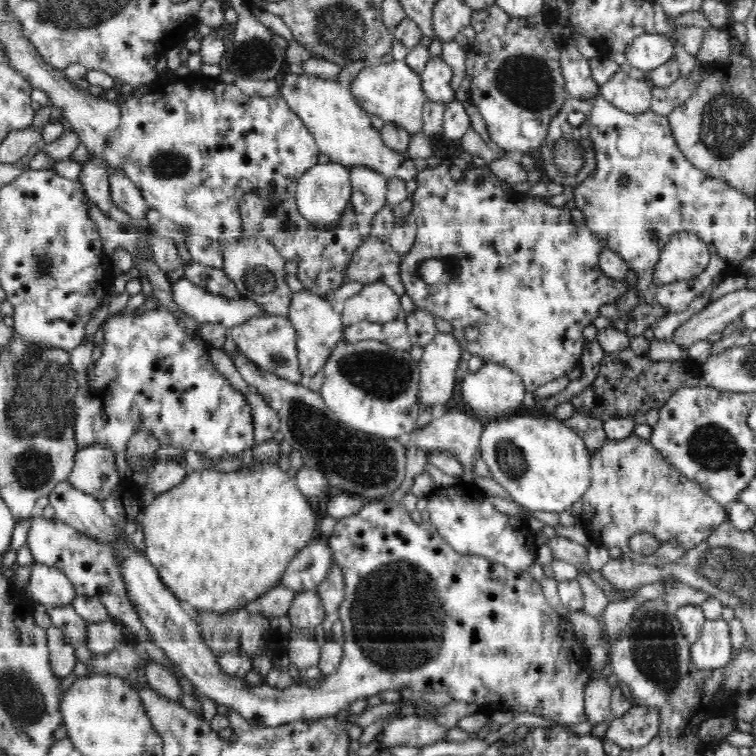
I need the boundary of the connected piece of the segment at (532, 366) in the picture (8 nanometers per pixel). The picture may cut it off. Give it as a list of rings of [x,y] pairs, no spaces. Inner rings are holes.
[[[440,163],[435,167],[428,166],[426,169],[417,172],[415,178],[417,188],[413,195],[410,195],[410,199],[413,201],[411,218],[417,225],[417,238],[412,249],[403,255],[399,269],[401,282],[405,288],[404,292],[407,293],[407,296],[410,296],[413,304],[418,308],[427,310],[438,318],[451,322],[452,334],[459,341],[462,351],[465,350],[471,355],[482,357],[484,363],[496,363],[507,366],[510,370],[521,376],[525,389],[528,392],[534,392],[539,386],[566,376],[574,368],[580,366],[584,346],[587,342],[582,333],[584,328],[590,326],[592,320],[599,316],[598,311],[604,304],[612,304],[615,300],[620,300],[628,292],[628,286],[625,280],[614,280],[602,273],[602,270],[599,268],[599,257],[602,254],[602,250],[604,250],[604,244],[596,238],[586,225],[578,226],[578,224],[575,224],[569,209],[551,206],[540,195],[532,196],[508,190],[508,183],[498,179],[489,166],[477,167],[472,163],[468,164],[468,168],[464,171],[464,178],[457,181],[450,177],[450,173],[448,173],[449,168],[450,165]],[[430,258],[438,258],[446,262],[445,269],[447,270],[448,277],[440,284],[428,285],[424,280],[420,280],[418,274],[416,274],[420,264],[426,260],[431,260]],[[468,326],[476,326],[480,330],[480,336],[476,342],[468,342],[466,340],[464,330]]]

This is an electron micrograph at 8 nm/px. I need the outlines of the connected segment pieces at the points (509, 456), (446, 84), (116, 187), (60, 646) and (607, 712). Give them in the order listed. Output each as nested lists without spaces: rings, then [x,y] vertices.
[[[507,415],[490,421],[481,432],[478,457],[488,465],[494,481],[504,487],[514,501],[530,511],[562,512],[574,502],[581,500],[589,490],[590,454],[584,439],[561,420],[553,417],[534,418],[531,416]]]
[[[430,57],[428,64],[420,73],[422,90],[430,102],[439,102],[448,106],[454,100],[455,92],[450,87],[452,68],[445,63],[442,57]]]
[[[114,173],[110,175],[110,196],[112,201],[124,210],[133,219],[142,219],[149,212],[149,204],[143,198],[138,185],[124,177]]]
[[[51,626],[47,630],[47,645],[50,651],[50,667],[57,678],[67,677],[76,666],[76,649],[72,643],[64,640],[64,632]]]
[[[593,678],[585,689],[585,712],[591,723],[602,723],[613,718],[611,714],[611,688],[606,679]]]

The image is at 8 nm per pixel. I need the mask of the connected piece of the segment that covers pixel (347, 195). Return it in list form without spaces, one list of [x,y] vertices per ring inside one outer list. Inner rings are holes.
[[[337,162],[315,164],[298,179],[294,198],[298,211],[307,221],[316,227],[331,227],[342,219],[351,198],[351,178],[347,167]]]

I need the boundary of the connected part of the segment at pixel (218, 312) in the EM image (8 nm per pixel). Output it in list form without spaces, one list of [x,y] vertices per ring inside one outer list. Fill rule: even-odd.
[[[186,278],[173,283],[171,297],[184,314],[189,314],[200,325],[210,322],[232,328],[263,314],[263,308],[257,302],[243,296],[234,300],[212,294]]]

